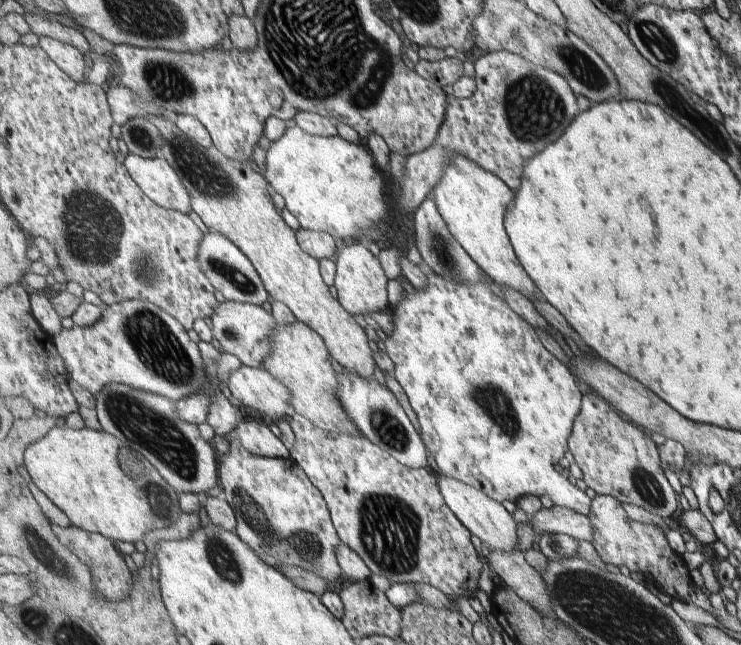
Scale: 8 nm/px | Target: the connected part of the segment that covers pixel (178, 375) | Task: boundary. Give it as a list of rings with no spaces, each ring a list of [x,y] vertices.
[[[125,300],[125,302],[105,307],[103,318],[91,328],[77,325],[70,329],[63,327],[61,334],[56,334],[51,337],[51,340],[55,342],[54,345],[57,346],[61,358],[65,360],[69,376],[96,398],[105,386],[113,382],[127,384],[135,390],[161,394],[177,401],[189,398],[193,394],[201,394],[203,388],[209,384],[205,362],[197,342],[191,340],[187,329],[177,318],[148,300]]]

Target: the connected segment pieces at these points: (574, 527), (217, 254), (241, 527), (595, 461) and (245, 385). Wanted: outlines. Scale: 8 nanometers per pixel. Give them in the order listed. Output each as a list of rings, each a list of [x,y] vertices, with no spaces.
[[[559,505],[542,507],[533,514],[532,520],[538,539],[543,534],[567,534],[579,541],[595,540],[595,528],[591,524],[591,518],[571,508]]]
[[[211,230],[205,232],[205,236],[199,244],[197,260],[199,260],[201,270],[205,272],[205,276],[213,282],[213,286],[227,301],[261,306],[261,304],[272,300],[261,275],[257,272],[257,268],[253,266],[253,262],[227,236],[217,234],[217,232]]]
[[[229,438],[229,450],[220,460],[220,485],[223,496],[233,507],[238,520],[236,532],[243,542],[253,547],[261,556],[272,556],[277,563],[295,565],[319,574],[336,586],[344,582],[344,573],[337,562],[335,550],[342,543],[333,524],[332,514],[324,494],[313,484],[312,479],[297,461],[289,458],[267,457],[251,454],[237,438]]]
[[[585,393],[581,414],[577,416],[569,450],[584,472],[583,479],[597,495],[611,495],[632,505],[641,506],[647,512],[671,518],[679,508],[679,496],[671,488],[659,460],[658,445],[647,436],[639,425],[617,411],[598,393]]]
[[[243,365],[231,374],[228,391],[238,404],[258,410],[268,421],[289,420],[294,413],[291,390],[267,369]]]

